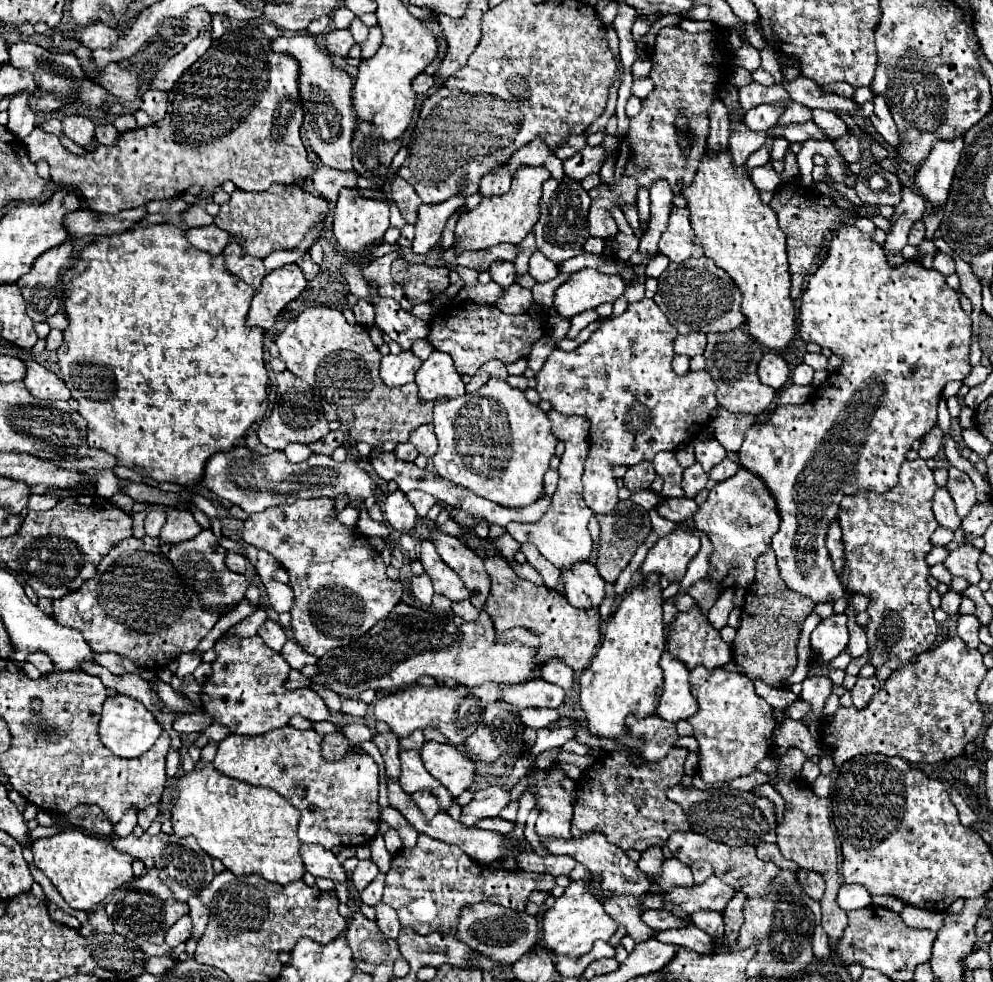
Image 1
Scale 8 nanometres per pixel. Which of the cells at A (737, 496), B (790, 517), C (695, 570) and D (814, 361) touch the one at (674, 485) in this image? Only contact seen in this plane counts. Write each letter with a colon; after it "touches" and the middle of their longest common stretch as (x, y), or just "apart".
A: apart
B: apart
C: apart
D: apart

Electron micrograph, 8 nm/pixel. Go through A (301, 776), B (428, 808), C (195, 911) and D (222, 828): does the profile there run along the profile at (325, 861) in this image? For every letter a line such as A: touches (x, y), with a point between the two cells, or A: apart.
A: touches (317, 844)
B: apart
C: apart
D: touches (301, 857)

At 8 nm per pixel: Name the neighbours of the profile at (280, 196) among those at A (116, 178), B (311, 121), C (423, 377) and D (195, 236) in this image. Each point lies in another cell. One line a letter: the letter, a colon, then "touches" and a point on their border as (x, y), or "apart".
A: touches (265, 189)
B: apart
C: apart
D: touches (224, 230)

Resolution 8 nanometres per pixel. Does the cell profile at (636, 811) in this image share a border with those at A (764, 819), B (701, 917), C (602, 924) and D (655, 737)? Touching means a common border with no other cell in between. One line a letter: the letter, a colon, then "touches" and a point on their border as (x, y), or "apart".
A: touches (677, 803)
B: apart
C: apart
D: touches (662, 758)

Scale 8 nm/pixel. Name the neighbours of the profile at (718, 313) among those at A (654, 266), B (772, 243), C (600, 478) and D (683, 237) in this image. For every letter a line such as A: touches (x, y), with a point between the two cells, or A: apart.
A: touches (664, 270)
B: touches (732, 281)
C: touches (665, 315)
D: touches (686, 258)

